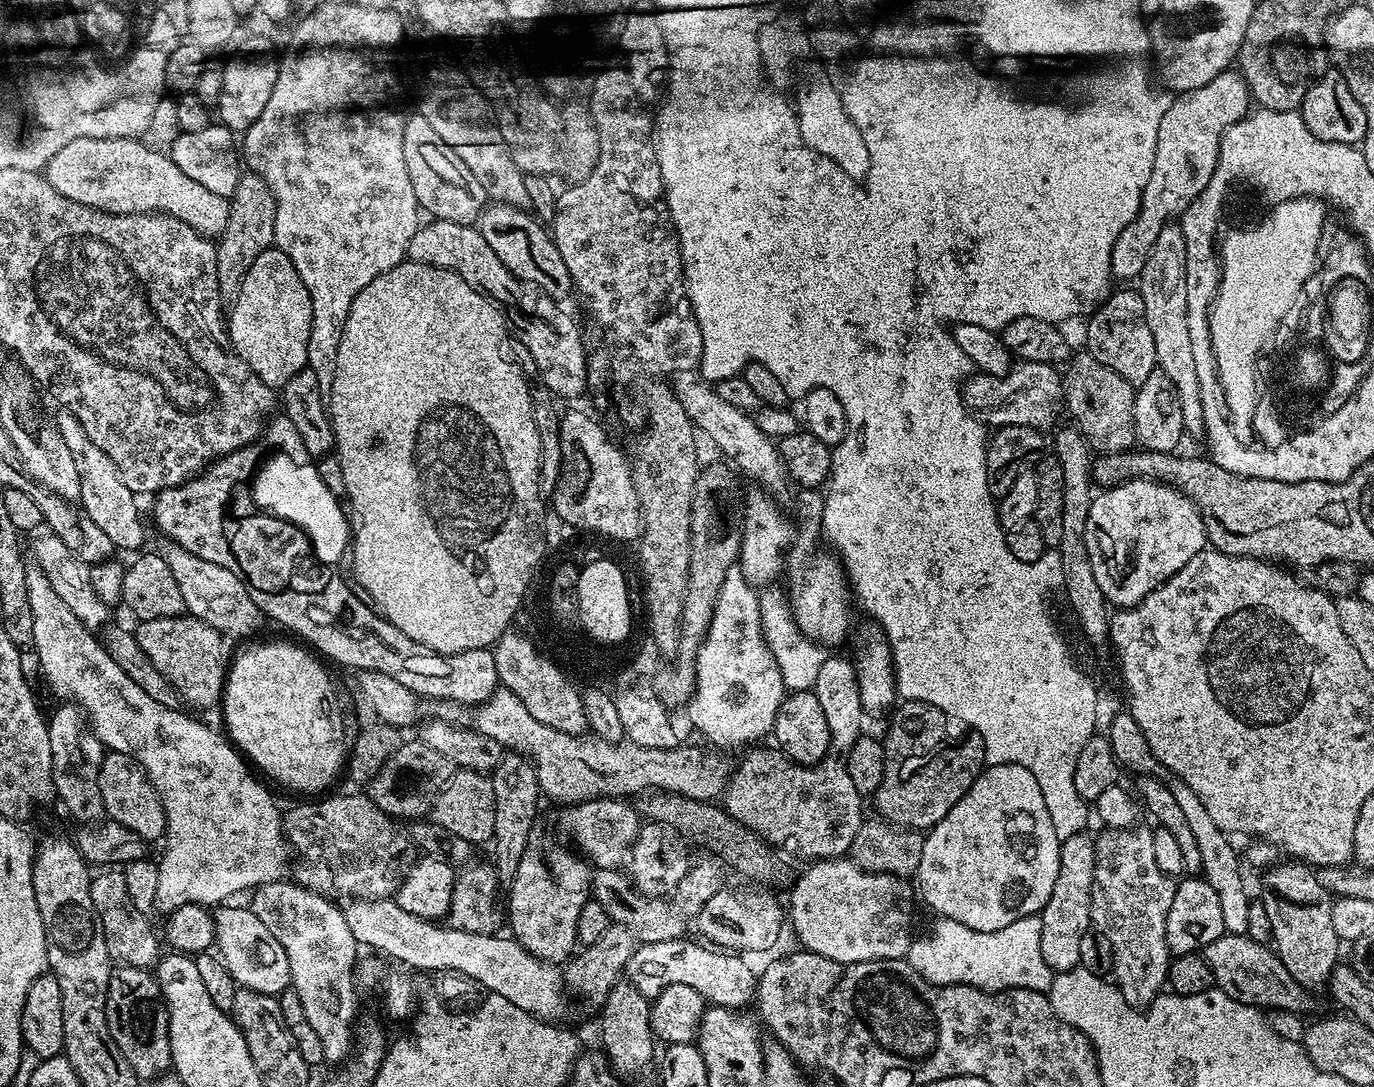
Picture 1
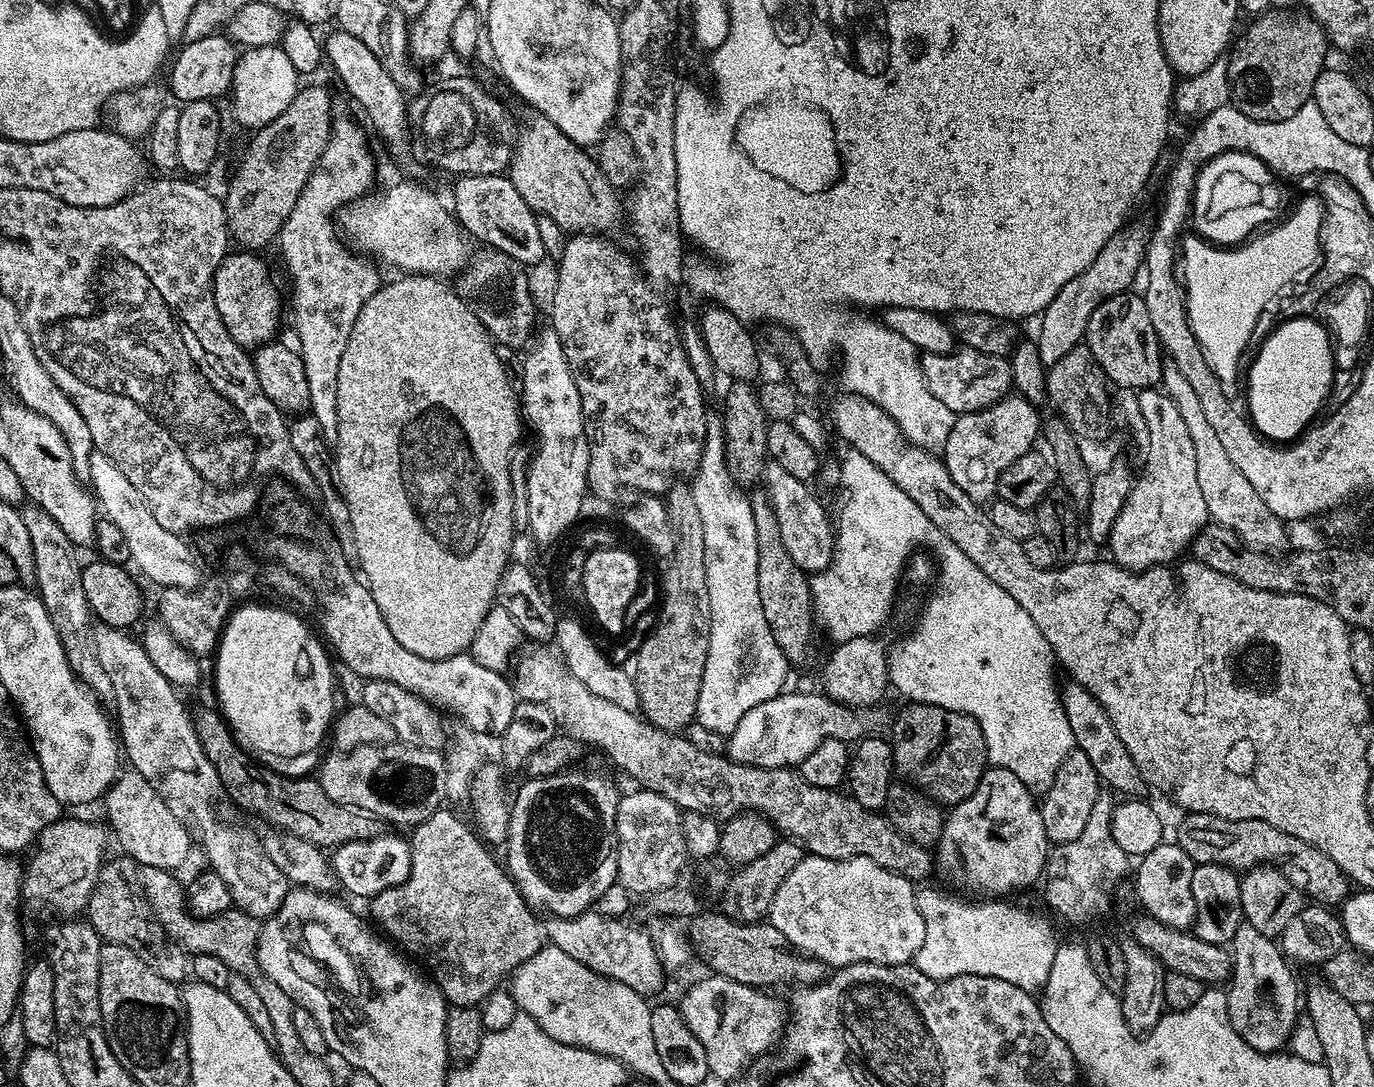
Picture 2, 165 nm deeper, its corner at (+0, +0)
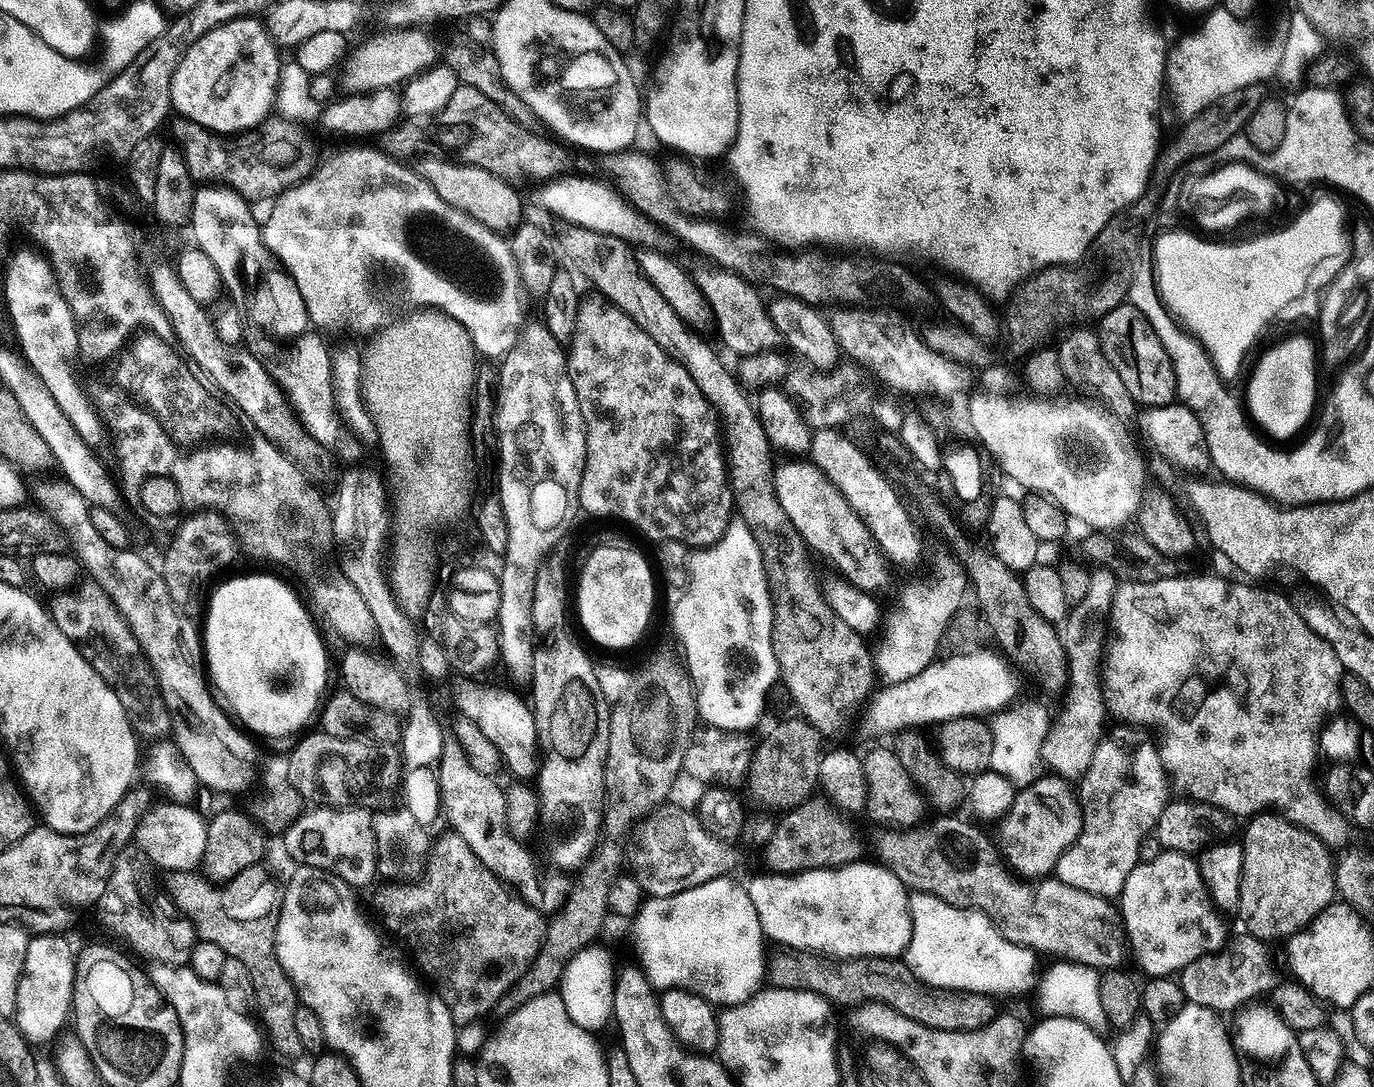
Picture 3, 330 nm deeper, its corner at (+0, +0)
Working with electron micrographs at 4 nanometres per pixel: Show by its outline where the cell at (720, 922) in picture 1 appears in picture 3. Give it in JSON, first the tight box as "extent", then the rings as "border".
{"extent":[762,798,861,874],"border":[[[809,798],[796,808],[783,813],[776,820],[774,838],[762,849],[764,864],[769,873],[791,874],[815,868],[841,868],[861,859],[860,840],[847,824],[845,817],[828,803],[827,799]]]}

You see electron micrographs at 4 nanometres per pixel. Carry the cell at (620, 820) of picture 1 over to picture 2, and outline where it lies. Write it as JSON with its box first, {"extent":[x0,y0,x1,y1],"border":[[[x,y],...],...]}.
{"extent":[616,790,690,894],"border":[[[635,790],[621,795],[620,812],[616,815],[618,855],[620,858],[619,883],[629,892],[651,894],[661,892],[680,879],[690,857],[684,837],[684,818],[670,798],[657,792]]]}

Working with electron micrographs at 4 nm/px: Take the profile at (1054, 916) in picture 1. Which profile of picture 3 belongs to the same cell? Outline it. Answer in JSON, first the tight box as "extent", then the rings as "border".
{"extent":[1054,726,1170,898],"border":[[[1128,726],[1116,727],[1120,728],[1114,729],[1112,733],[1109,731],[1100,739],[1089,768],[1078,781],[1082,830],[1075,842],[1064,851],[1062,858],[1058,858],[1054,873],[1055,879],[1066,886],[1074,886],[1074,890],[1086,890],[1086,894],[1105,898],[1119,897],[1126,885],[1127,875],[1141,861],[1139,847],[1155,829],[1162,810],[1170,802],[1170,781],[1160,761],[1157,745],[1153,741],[1151,744],[1143,736],[1143,731],[1133,730]]]}

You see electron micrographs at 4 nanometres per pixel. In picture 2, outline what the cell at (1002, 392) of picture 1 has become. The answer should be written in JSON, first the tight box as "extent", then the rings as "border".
{"extent":[922,347,1013,414],"border":[[[961,347],[959,351],[923,357],[922,371],[930,394],[934,394],[942,406],[957,414],[977,412],[1001,403],[1013,387],[1011,363],[1003,356],[982,354],[973,348]]]}

